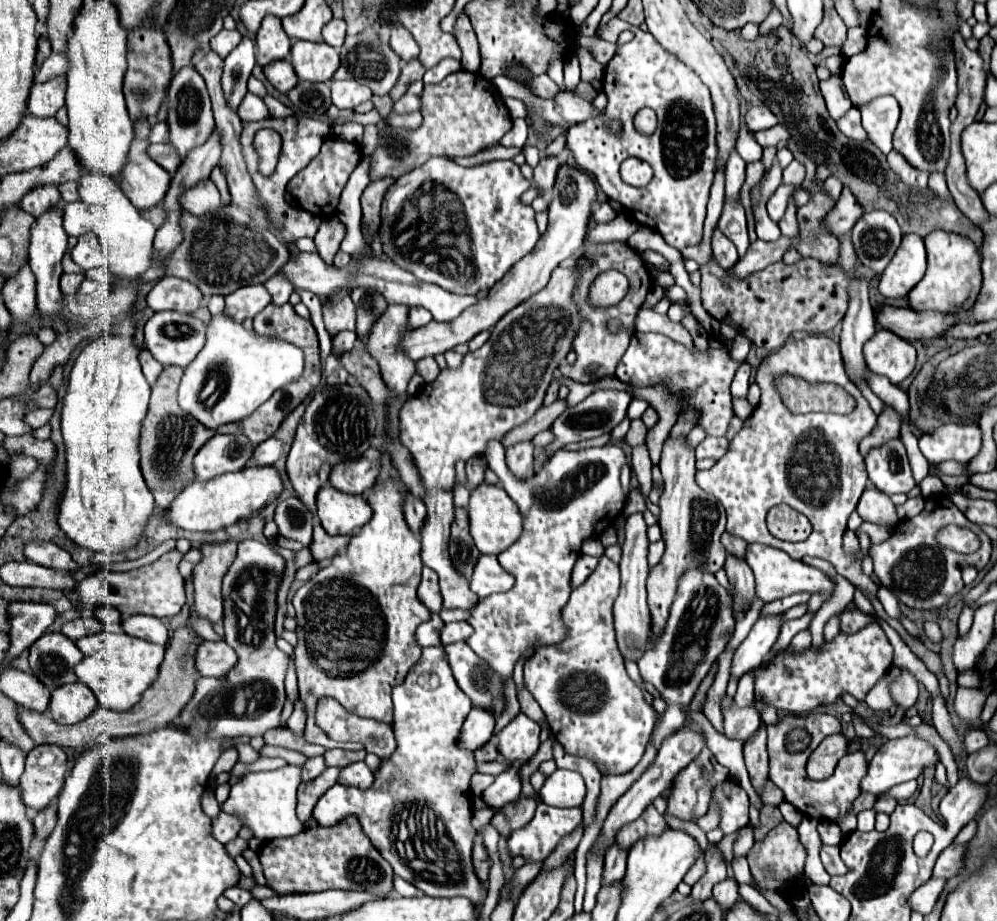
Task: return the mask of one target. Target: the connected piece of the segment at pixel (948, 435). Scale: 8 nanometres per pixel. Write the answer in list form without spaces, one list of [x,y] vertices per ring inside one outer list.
[[[947,423],[935,433],[921,435],[919,449],[931,465],[939,465],[943,461],[967,463],[981,449],[981,429],[979,425]]]

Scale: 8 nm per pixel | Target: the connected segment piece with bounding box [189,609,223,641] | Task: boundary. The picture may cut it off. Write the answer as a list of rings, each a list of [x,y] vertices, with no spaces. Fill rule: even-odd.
[[[191,609],[191,615],[189,615],[189,621],[191,621],[191,625],[197,629],[197,633],[199,633],[203,639],[207,639],[207,641],[219,641],[219,639],[223,639],[223,637],[219,637],[219,635],[213,631],[211,623],[209,623],[207,619],[197,617],[197,615],[193,613],[193,609]]]

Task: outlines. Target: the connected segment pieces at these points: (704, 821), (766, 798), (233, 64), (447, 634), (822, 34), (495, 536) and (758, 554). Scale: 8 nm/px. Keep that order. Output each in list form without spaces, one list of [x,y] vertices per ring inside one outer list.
[[[707,811],[707,815],[705,817],[701,817],[699,821],[697,821],[697,825],[707,833],[707,831],[711,831],[711,829],[715,829],[717,827],[717,823],[719,823],[719,815],[715,813],[715,811]]]
[[[767,781],[763,791],[759,793],[759,799],[763,801],[763,805],[771,805],[771,803],[777,805],[777,803],[783,801],[783,793],[779,791],[779,787],[775,787],[771,781]]]
[[[243,39],[225,59],[221,87],[227,99],[227,105],[237,111],[241,99],[247,93],[247,79],[255,67],[255,45],[251,39]]]
[[[459,621],[459,623],[447,623],[441,631],[441,643],[457,643],[457,641],[465,641],[467,637],[471,637],[473,627],[467,621]]]
[[[835,9],[825,11],[823,23],[815,29],[815,39],[821,39],[825,45],[843,45],[847,27]]]
[[[481,483],[477,489],[471,491],[469,521],[471,521],[471,537],[477,545],[477,549],[487,555],[503,553],[523,533],[523,517],[519,515],[519,509],[511,501],[511,497],[499,485]]]
[[[753,543],[753,545],[747,547],[745,561],[753,569],[753,575],[755,575],[755,581],[757,581],[757,597],[763,603],[771,603],[775,599],[781,599],[781,597],[787,597],[787,595],[793,595],[793,593],[803,593],[803,591],[809,593],[809,595],[815,595],[815,593],[833,595],[833,591],[835,591],[835,581],[829,575],[825,575],[823,571],[819,571],[819,569],[815,569],[815,567],[803,563],[803,561],[791,559],[781,549]]]

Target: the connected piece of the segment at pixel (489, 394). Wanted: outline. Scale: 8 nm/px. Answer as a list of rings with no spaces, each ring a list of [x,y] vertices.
[[[587,257],[577,259],[575,269],[557,267],[543,291],[499,319],[487,343],[463,357],[461,369],[443,369],[433,383],[423,387],[421,395],[405,401],[399,413],[399,439],[409,449],[425,487],[423,501],[427,505],[427,519],[419,533],[423,543],[421,559],[439,575],[445,609],[471,609],[479,601],[479,597],[469,591],[469,581],[453,569],[449,559],[449,527],[455,521],[453,465],[457,459],[467,461],[473,455],[483,455],[489,439],[501,439],[543,405],[555,369],[573,349],[573,339],[581,325],[575,289],[581,273],[589,267],[591,259]]]

